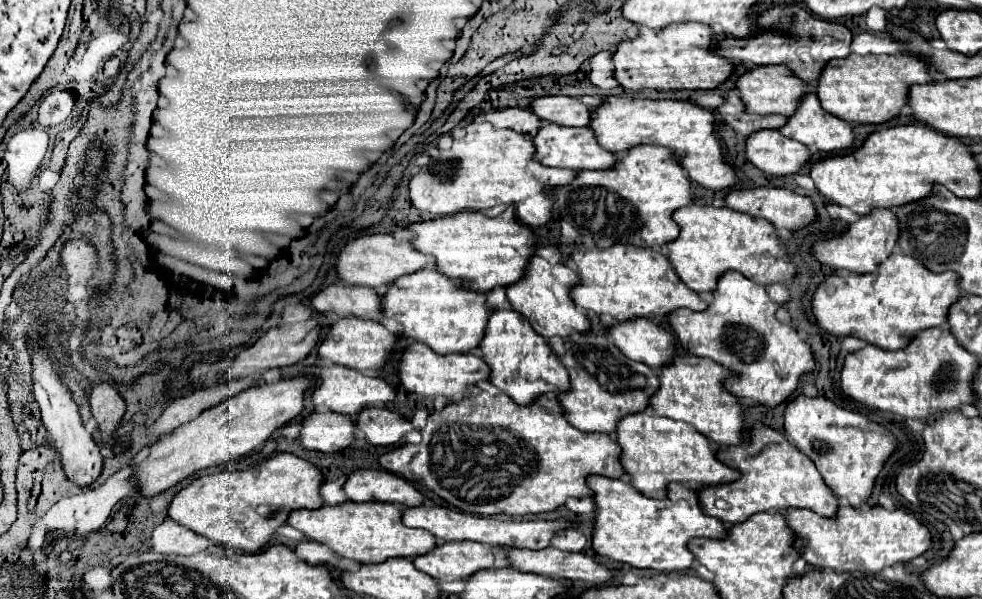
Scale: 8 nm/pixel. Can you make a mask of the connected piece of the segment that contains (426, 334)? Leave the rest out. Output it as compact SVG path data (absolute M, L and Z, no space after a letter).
M419 270L415 274L403 276L399 278L395 284L389 286L387 294L381 296L383 302L383 314L387 318L393 318L397 322L403 324L405 328L405 336L425 342L429 348L433 348L439 354L451 354L451 352L471 352L473 348L477 348L485 336L485 328L487 328L487 320L491 316L491 310L487 308L487 296L485 294L477 294L473 290L469 290L463 280L453 280L437 270Z

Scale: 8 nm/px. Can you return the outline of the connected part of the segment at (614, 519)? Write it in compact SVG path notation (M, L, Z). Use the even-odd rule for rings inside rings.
M589 476L587 482L589 482L589 488L595 492L593 500L597 504L593 550L615 562L631 564L633 568L657 570L657 572L685 572L693 568L693 560L695 560L695 556L689 552L691 538L725 538L727 536L727 528L717 518L711 518L705 512L701 512L697 492L683 484L669 484L667 498L655 500L655 498L643 496L633 484L623 482L623 480L613 480L605 476Z

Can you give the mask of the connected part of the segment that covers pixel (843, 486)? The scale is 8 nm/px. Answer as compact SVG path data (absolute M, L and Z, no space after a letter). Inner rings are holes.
M799 394L793 398L785 408L785 432L789 440L813 460L825 484L855 508L869 500L879 472L899 448L899 440L887 428L823 396L809 398Z

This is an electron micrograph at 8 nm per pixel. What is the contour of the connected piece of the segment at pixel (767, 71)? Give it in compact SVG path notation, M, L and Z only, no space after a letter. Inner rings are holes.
M761 66L747 74L743 74L737 80L737 90L741 92L741 100L745 102L747 110L753 114L781 114L781 116L793 116L797 110L797 104L801 102L801 96L805 92L815 92L815 86L811 82L805 82L793 74L787 66Z

